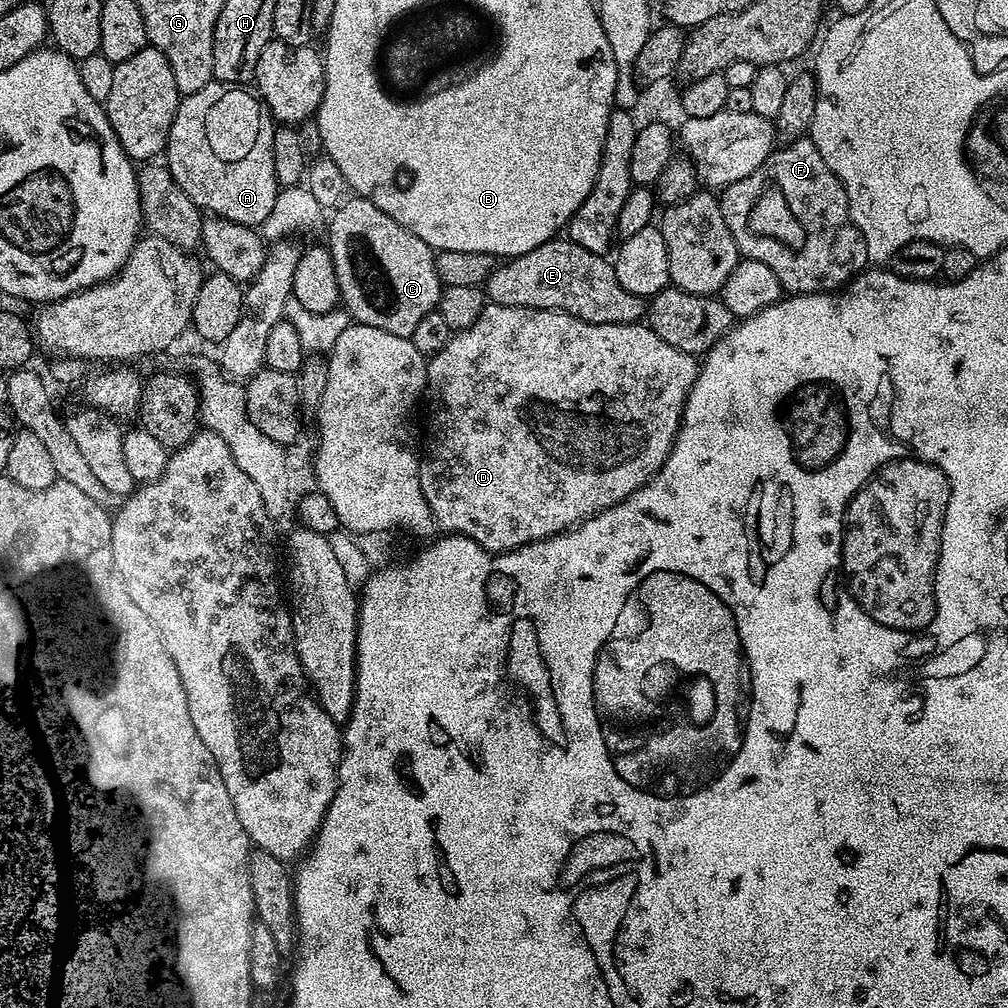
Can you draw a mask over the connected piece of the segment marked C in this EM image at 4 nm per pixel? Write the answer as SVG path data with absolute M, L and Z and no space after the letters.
M363 198L345 199L344 203L331 213L331 216L332 221L328 224L328 241L326 241L326 247L328 253L334 258L334 270L338 274L340 299L348 315L357 324L374 326L378 330L386 330L386 334L398 334L399 336L410 338L414 334L414 328L418 326L418 322L422 322L422 318L426 318L426 314L437 311L437 304L440 300L442 289L442 283L436 269L437 253L426 242L422 242L422 238L418 238L418 234L414 234L410 230L406 230L406 226L394 222L394 218L390 218L390 214L378 210L378 206L374 206L374 202L370 202L369 200Z

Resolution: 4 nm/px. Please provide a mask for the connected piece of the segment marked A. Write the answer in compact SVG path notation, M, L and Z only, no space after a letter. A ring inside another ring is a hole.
M213 82L183 97L170 126L166 167L197 208L230 222L260 226L273 209L278 193L274 178L274 134L277 125L267 104L255 91L248 90L244 86Z

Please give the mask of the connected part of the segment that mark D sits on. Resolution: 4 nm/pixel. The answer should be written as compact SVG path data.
M489 303L482 309L480 317L473 322L468 329L457 331L438 350L438 354L432 356L428 361L428 382L426 385L427 395L432 395L432 421L429 422L428 428L432 431L432 441L428 444L428 449L423 449L422 459L420 461L420 489L422 494L426 494L426 502L430 506L432 516L436 519L437 525L445 533L455 534L457 536L469 536L478 546L482 546L487 552L512 552L524 544L533 544L535 540L545 540L547 536L556 536L560 532L566 532L570 528L575 528L581 520L588 520L598 512L605 512L606 509L612 508L615 504L621 504L627 496L634 490L638 490L647 482L649 477L655 474L660 467L664 465L664 459L668 456L668 451L672 449L672 442L676 438L676 430L680 427L680 417L684 415L684 401L688 399L688 392L692 388L692 383L696 381L698 371L698 360L691 352L683 352L670 342L662 342L658 334L654 334L647 323L637 322L635 324L591 324L582 322L565 312L551 312L541 308L519 308L518 306L502 306L501 304Z

